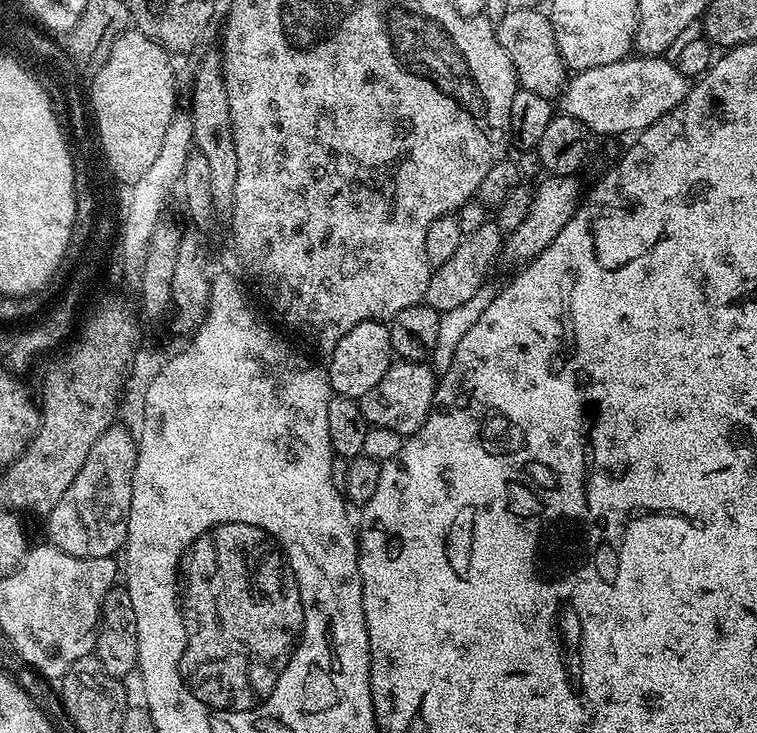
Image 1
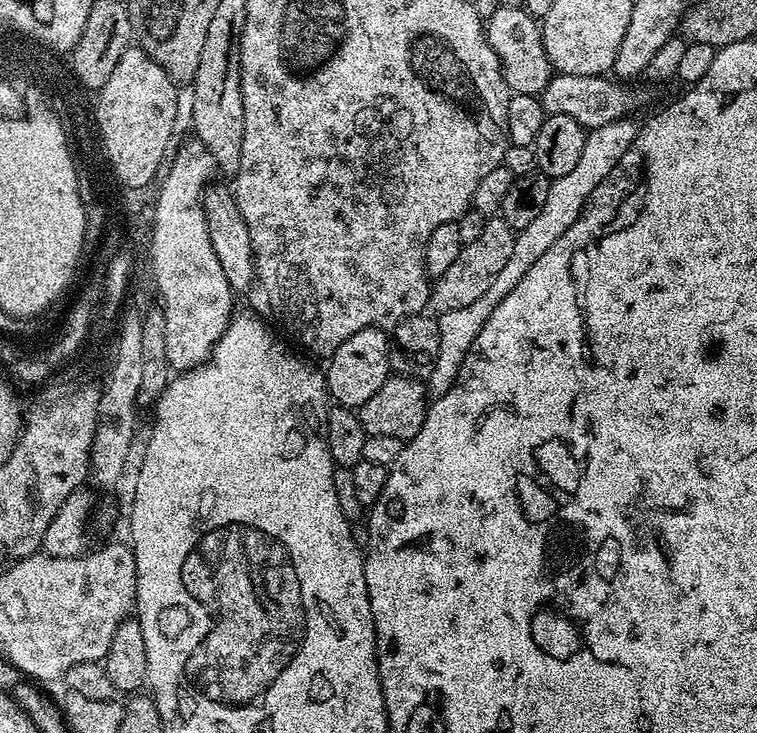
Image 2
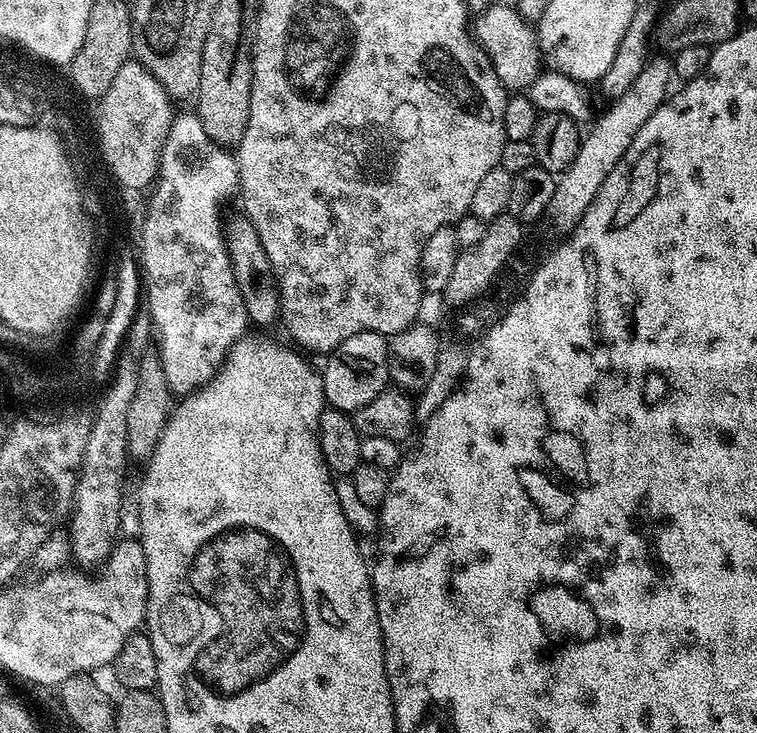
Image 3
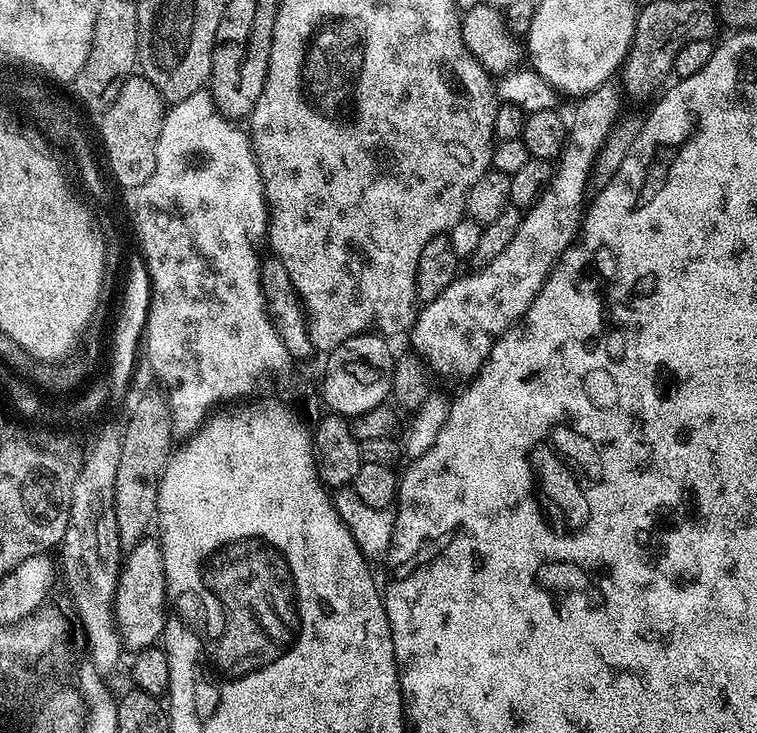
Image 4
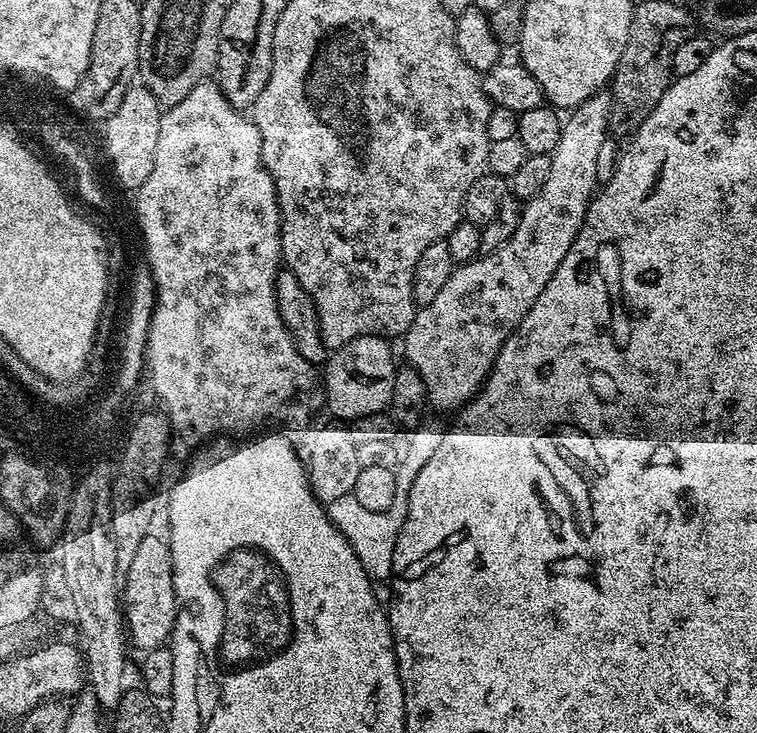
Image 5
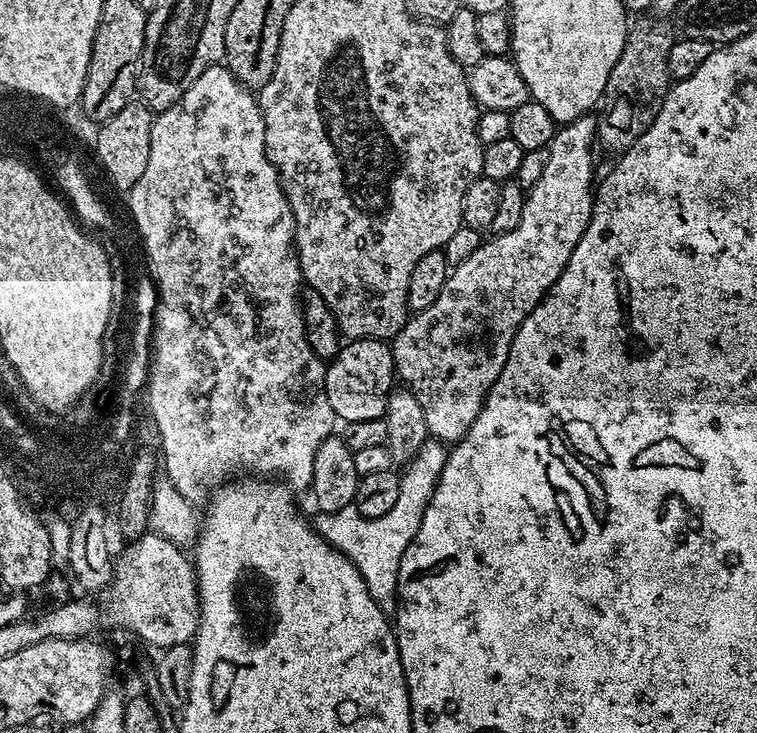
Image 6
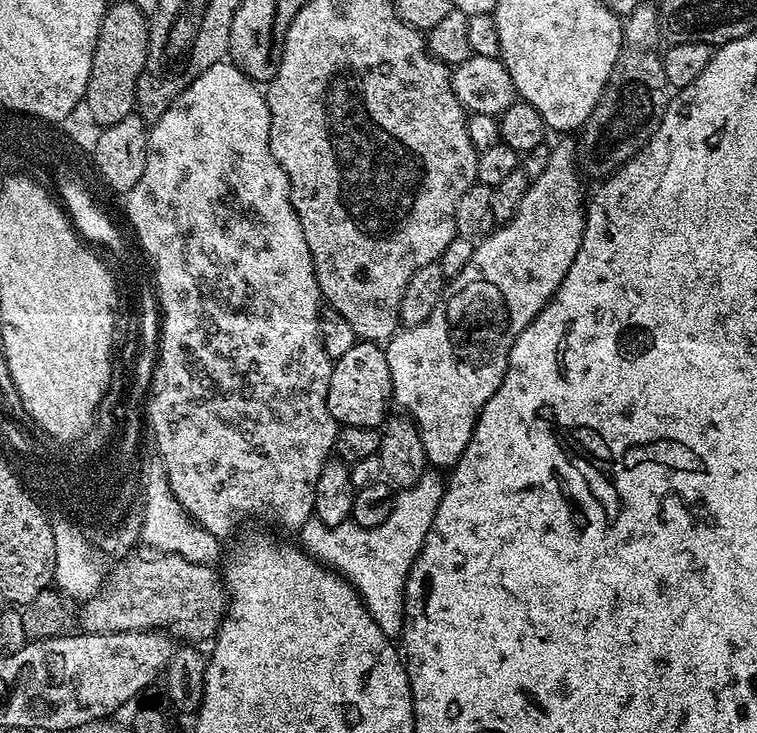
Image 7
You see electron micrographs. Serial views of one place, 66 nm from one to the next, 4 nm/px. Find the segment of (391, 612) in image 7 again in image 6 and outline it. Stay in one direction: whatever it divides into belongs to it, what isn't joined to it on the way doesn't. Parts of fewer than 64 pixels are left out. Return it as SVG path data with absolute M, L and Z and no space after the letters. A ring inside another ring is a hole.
M429 438L422 450L418 450L416 459L407 465L408 477L405 475L400 481L398 502L394 502L394 507L382 514L382 518L366 518L355 503L350 503L342 510L317 515L317 520L314 520L314 527L321 538L358 566L358 574L362 574L370 594L380 603L380 609L385 614L393 611L402 554L406 554L414 534L418 532L422 514L428 509L448 454L449 449L441 441Z

